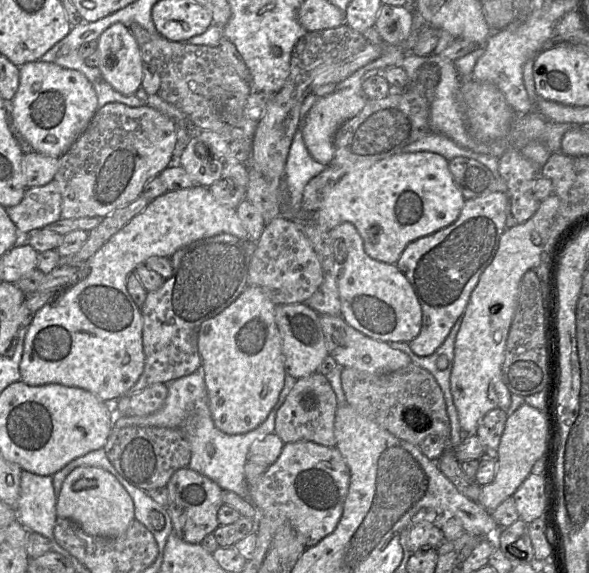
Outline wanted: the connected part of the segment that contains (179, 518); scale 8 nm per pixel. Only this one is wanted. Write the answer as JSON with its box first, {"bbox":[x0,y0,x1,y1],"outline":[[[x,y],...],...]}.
{"bbox":[166,467,224,544],"outline":[[[185,467],[172,475],[166,488],[169,497],[167,509],[173,533],[181,540],[189,544],[200,544],[206,536],[213,534],[220,526],[217,515],[224,504],[222,501],[223,490],[210,478]]]}

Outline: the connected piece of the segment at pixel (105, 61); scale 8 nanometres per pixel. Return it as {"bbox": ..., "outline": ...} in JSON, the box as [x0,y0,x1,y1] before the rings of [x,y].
{"bbox":[98,23,143,95],"outline":[[[115,23],[98,39],[99,65],[103,78],[122,95],[134,95],[143,80],[140,48],[129,27]]]}

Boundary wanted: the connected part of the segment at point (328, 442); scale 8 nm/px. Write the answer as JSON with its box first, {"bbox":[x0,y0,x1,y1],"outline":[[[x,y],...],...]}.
{"bbox":[274,371,338,447],"outline":[[[318,371],[296,381],[275,418],[274,433],[284,444],[310,441],[326,447],[335,447],[334,422],[338,403],[326,376]]]}

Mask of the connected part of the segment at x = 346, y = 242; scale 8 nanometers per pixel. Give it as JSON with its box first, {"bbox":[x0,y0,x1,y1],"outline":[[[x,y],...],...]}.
{"bbox":[329,222,422,343],"outline":[[[350,222],[338,224],[329,235],[339,266],[338,291],[345,322],[362,334],[385,343],[409,343],[416,338],[422,327],[422,309],[413,287],[397,265],[368,256],[361,236]]]}

